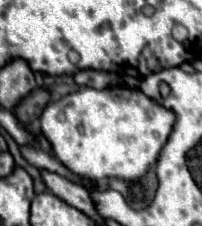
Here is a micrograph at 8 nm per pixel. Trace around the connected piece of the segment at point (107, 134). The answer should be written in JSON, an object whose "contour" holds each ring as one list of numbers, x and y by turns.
{"contour":[[114,85,100,91,82,87,60,101,48,103,40,115,40,123,54,157,76,175,94,181,108,177,132,181,142,177,156,163,172,131,174,115,148,99,140,89]]}

